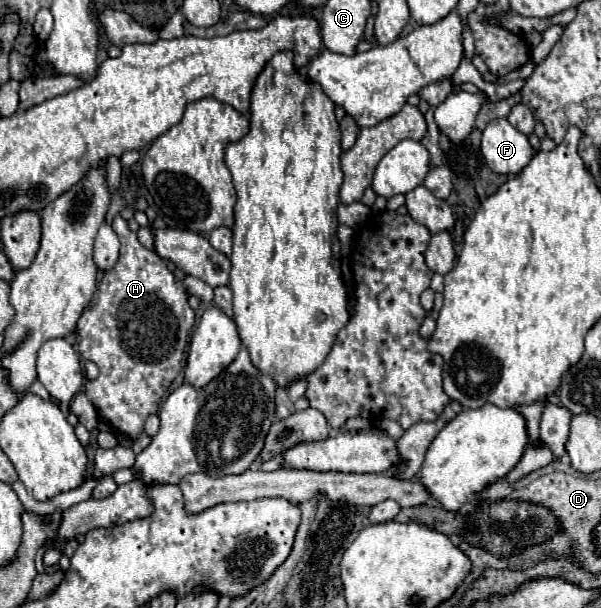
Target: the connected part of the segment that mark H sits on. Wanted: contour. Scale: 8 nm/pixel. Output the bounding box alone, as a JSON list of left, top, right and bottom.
[75,217,195,439]

